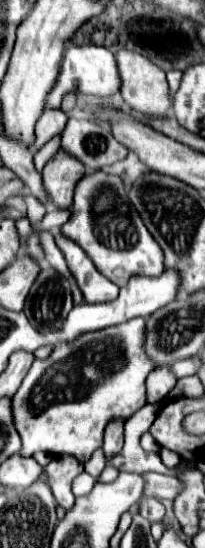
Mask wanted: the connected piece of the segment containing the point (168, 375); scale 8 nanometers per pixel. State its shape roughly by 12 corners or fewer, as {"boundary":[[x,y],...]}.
{"boundary":[[172,366],[150,372],[148,402],[164,400],[178,378]]}

